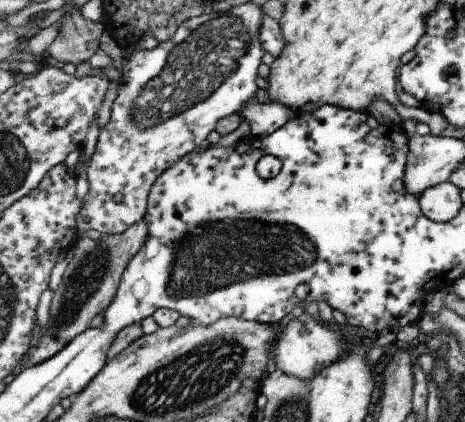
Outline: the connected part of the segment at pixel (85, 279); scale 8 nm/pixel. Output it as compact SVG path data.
M142 220L130 227L126 233L114 235L104 233L100 241L94 241L94 239L86 237L76 243L75 256L71 259L62 285L58 287L53 298L50 323L44 335L45 337L42 339L42 345L26 355L30 356L31 359L28 366L22 361L20 365L21 372L24 372L28 367L42 365L42 363L56 357L62 350L72 345L78 335L86 333L91 328L90 321L96 315L108 311L121 290L126 269L136 259L137 255L145 249L146 243L151 239L150 235L150 221Z

